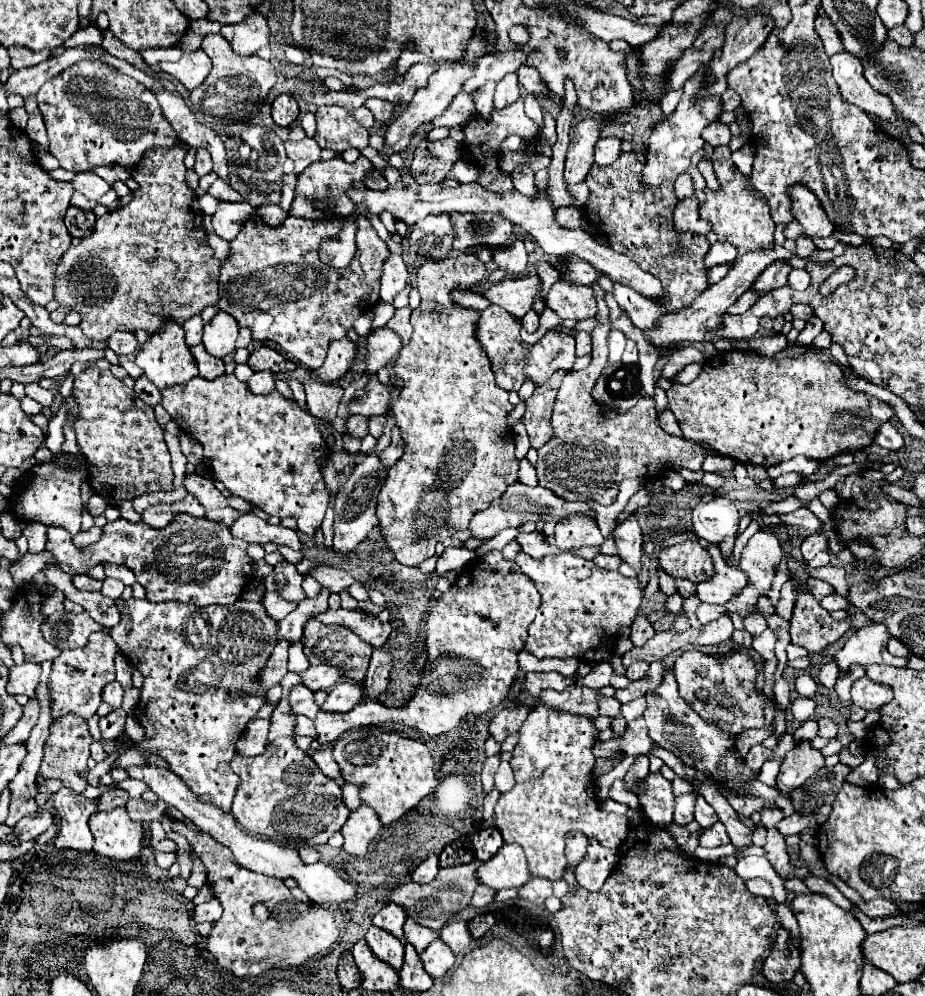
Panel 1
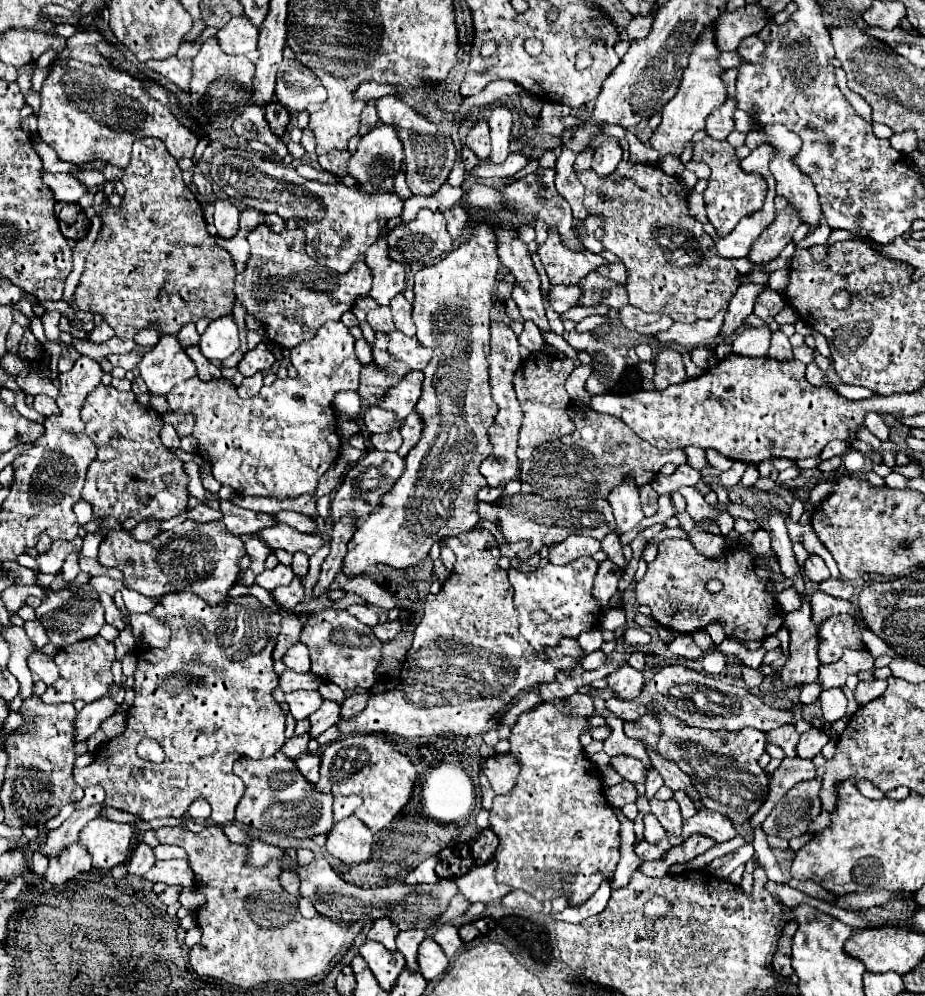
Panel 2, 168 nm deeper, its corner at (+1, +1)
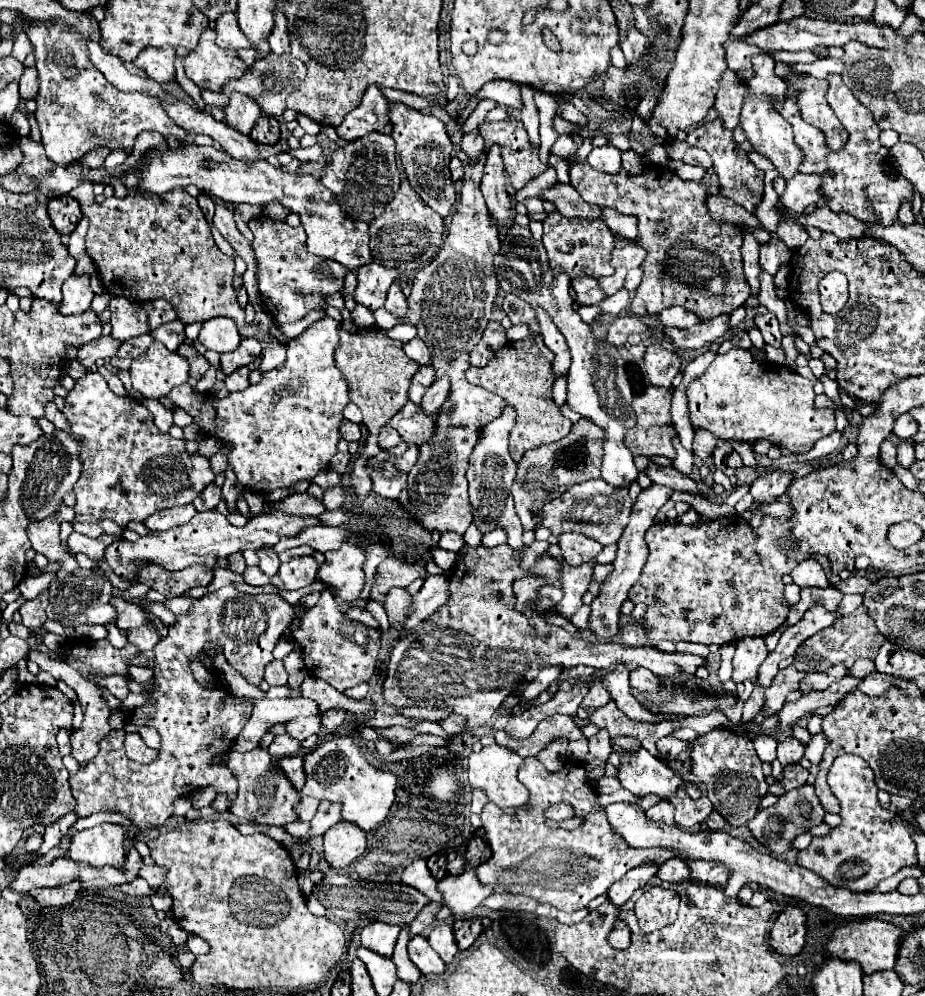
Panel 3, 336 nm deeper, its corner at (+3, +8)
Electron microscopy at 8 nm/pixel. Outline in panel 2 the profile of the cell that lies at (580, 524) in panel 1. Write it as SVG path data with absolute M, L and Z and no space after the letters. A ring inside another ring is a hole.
M571 535L563 543L557 543L549 549L549 561L553 565L567 565L583 555L595 555L601 549L601 543L591 537Z

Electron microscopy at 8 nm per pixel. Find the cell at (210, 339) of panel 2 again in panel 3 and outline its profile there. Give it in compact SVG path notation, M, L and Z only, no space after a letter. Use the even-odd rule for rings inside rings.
M211 318L203 322L203 328L199 332L199 342L207 350L215 350L223 354L235 350L241 342L241 336L237 324L231 318Z

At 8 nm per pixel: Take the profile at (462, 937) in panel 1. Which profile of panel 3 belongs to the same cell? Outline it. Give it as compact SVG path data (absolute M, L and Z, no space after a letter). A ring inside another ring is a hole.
M441 922L437 924L431 934L429 934L429 944L433 946L433 950L443 958L445 964L453 962L457 952L459 952L459 946L455 944L455 938L453 938L453 928L451 924L447 922Z

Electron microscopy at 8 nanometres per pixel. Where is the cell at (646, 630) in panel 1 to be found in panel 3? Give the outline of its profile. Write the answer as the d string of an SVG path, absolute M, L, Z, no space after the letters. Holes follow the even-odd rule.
M637 668L635 672L631 672L631 688L637 688L641 692L655 692L659 684L661 680L647 668Z

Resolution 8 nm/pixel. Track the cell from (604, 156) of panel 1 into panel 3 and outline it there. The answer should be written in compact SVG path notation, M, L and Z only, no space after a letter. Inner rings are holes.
M613 144L593 148L591 154L587 156L587 162L595 170L601 170L607 174L617 174L621 170L621 150L615 148Z

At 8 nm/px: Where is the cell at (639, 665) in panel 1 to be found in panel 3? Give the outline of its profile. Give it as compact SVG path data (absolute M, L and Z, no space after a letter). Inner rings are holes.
M591 676L589 678L591 686L589 686L589 694L583 700L583 708L601 708L611 700L609 690L603 686L603 676Z

